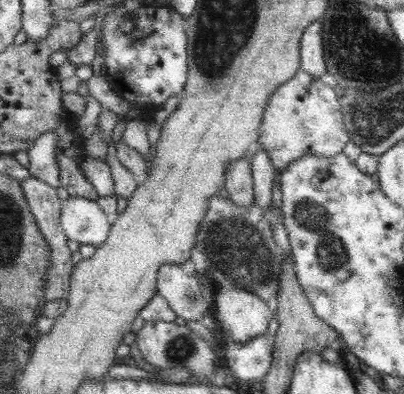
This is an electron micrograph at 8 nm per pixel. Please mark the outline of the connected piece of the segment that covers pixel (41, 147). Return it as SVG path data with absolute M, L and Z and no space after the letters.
M53 132L39 136L28 152L30 163L27 168L30 176L56 188L61 186L61 170L56 158L58 141L58 135Z

